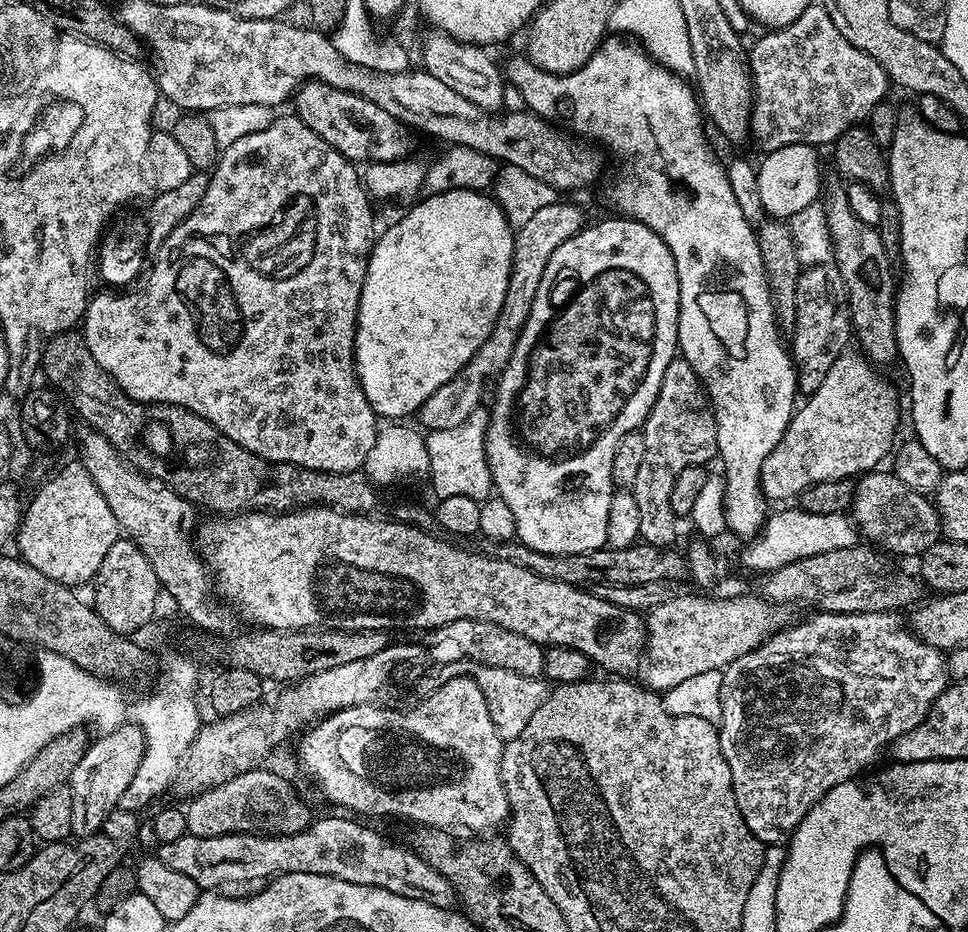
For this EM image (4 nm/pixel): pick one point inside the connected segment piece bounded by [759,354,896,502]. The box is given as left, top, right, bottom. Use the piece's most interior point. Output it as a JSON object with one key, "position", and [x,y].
{"position":[842,430]}

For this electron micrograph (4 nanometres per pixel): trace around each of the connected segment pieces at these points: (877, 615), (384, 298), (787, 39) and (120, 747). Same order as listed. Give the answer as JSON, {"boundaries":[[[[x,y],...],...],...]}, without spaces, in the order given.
{"boundaries":[[[[895,611],[809,615],[807,619],[816,630],[816,638],[820,634],[822,640],[816,650],[810,650],[814,656],[806,660],[808,672],[800,672],[800,664],[788,668],[792,678],[790,688],[784,688],[784,672],[782,684],[766,684],[772,680],[760,678],[754,670],[748,670],[766,664],[764,656],[774,652],[774,642],[767,639],[728,665],[730,674],[724,674],[724,699],[718,721],[720,745],[726,766],[730,766],[738,810],[746,826],[766,846],[783,845],[802,818],[806,818],[808,811],[829,790],[859,777],[865,771],[863,768],[887,744],[888,747],[895,745],[899,736],[917,728],[927,718],[938,697],[948,689],[950,677],[945,653],[921,639],[896,616],[899,615]]],[[[465,188],[450,190],[449,192],[434,192],[425,195],[423,199],[413,203],[409,208],[412,209],[397,224],[390,225],[381,234],[377,244],[375,241],[371,245],[368,272],[364,276],[364,285],[360,291],[360,309],[356,319],[356,374],[360,378],[360,385],[370,402],[370,406],[380,418],[404,416],[407,412],[419,413],[421,406],[426,402],[426,398],[430,398],[430,394],[434,394],[442,385],[449,384],[463,372],[465,366],[470,362],[470,358],[486,342],[486,338],[490,338],[490,334],[494,330],[494,322],[502,310],[508,279],[512,273],[512,251],[515,244],[514,228],[491,195]]],[[[822,6],[807,8],[792,22],[763,33],[765,36],[747,53],[750,69],[750,108],[752,104],[752,136],[767,154],[792,143],[831,145],[844,132],[863,125],[879,104],[885,103],[890,87],[886,70],[870,54],[850,46],[834,26],[830,14]]],[[[125,724],[95,740],[94,744],[87,745],[68,781],[73,800],[71,833],[78,838],[95,835],[101,829],[109,811],[119,803],[123,792],[129,786],[145,754],[142,731],[132,724]]]]}

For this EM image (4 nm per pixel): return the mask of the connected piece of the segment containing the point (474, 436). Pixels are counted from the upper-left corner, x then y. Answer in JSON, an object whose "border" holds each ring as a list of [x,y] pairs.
{"border":[[[481,406],[458,426],[438,428],[427,433],[429,466],[426,476],[432,479],[432,488],[437,492],[437,497],[454,498],[454,494],[462,494],[466,498],[482,501],[493,495],[492,471],[486,452],[489,419],[489,409]]]}

